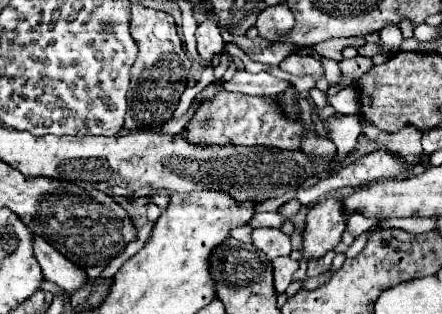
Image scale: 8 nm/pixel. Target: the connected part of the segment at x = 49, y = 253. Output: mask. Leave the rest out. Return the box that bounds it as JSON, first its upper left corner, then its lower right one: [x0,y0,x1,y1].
[35,236,87,296]

